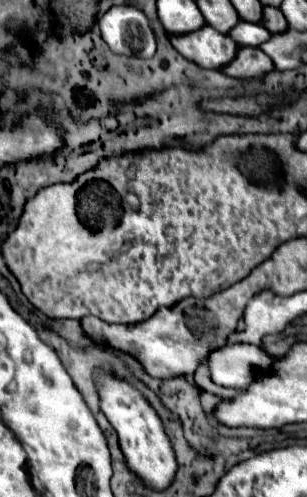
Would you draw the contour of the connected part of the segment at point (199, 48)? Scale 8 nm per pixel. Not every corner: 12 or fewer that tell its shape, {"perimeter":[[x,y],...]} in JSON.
{"perimeter":[[207,24],[169,36],[181,56],[221,70],[239,46]]}

